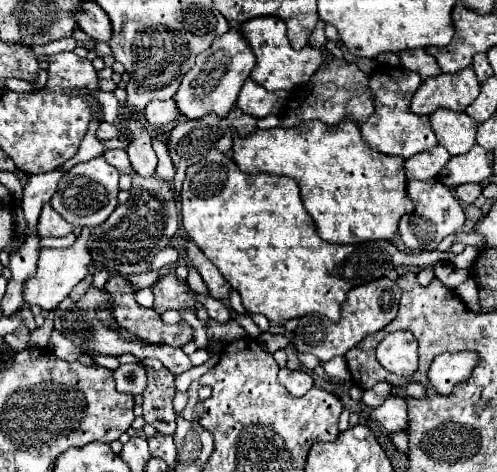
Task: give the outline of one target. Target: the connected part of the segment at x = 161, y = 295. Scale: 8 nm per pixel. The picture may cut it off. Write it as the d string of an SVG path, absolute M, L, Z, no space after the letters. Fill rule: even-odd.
M170 272L168 276L162 276L154 286L152 286L152 292L156 296L154 300L154 310L158 314L162 314L164 310L168 308L190 308L194 310L198 306L198 302L186 292L186 284L184 282L178 282L176 274Z

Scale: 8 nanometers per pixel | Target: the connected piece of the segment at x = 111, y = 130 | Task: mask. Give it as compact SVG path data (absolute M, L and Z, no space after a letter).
M102 122L102 124L98 126L98 132L96 132L96 136L98 136L100 140L108 140L108 138L118 138L118 136L120 136L120 132L118 132L116 124Z

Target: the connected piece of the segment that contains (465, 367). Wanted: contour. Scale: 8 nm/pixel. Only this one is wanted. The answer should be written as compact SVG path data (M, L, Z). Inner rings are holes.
M472 351L444 352L434 358L428 380L436 388L438 394L452 394L458 384L464 382L478 364L478 354Z

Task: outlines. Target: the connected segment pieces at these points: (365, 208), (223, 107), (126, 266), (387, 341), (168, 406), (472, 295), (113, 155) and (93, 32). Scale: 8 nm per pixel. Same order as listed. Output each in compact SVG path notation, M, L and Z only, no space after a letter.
M342 120L336 126L302 122L292 128L254 130L242 140L232 140L232 160L246 174L280 174L298 182L302 202L314 218L322 240L332 244L356 244L366 240L390 240L398 220L414 210L406 196L404 158L386 156L364 144L358 124Z
M230 28L226 34L218 36L206 52L200 52L196 56L196 64L182 78L182 84L174 96L180 114L192 120L204 118L210 112L226 116L234 108L240 88L250 78L254 64L256 56L238 28Z
M136 176L136 180L132 180L130 200L126 204L118 204L110 218L94 228L92 244L88 244L92 248L92 258L118 274L150 272L150 262L168 246L170 238L178 230L178 214L176 194L164 180L140 180L140 176Z
M392 332L378 344L376 358L386 370L408 378L416 372L418 364L416 348L418 344L410 332Z
M148 358L142 360L148 372L148 386L144 390L144 420L152 424L162 434L174 434L176 430L176 414L172 408L174 398L174 374L168 372L160 360Z
M464 282L456 288L456 294L464 300L464 302L470 302L470 310L472 312L480 312L480 304L478 304L478 286L476 282Z
M108 150L108 152L104 152L102 156L104 156L106 162L112 164L120 174L126 174L126 176L130 176L130 178L136 176L136 172L134 172L134 168L132 168L132 164L130 164L130 160L128 160L126 150Z
M84 2L84 8L80 10L80 30L84 30L96 42L112 40L110 18L96 2Z

